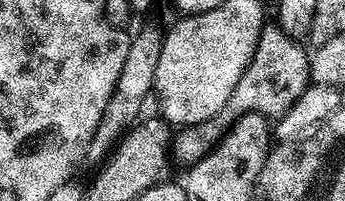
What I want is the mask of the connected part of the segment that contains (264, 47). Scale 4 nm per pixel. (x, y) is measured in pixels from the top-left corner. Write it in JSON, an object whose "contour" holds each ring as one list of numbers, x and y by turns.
{"contour":[[267,23,262,30,256,54,252,54,252,62,244,70,240,82,236,82,236,90,232,90,232,98,228,98,226,105,212,120,183,127,179,131,181,133,173,137,173,159,175,157,184,163,184,166,194,165,221,140,223,132,244,114,255,112,267,118,277,118,285,114,312,83,310,57,307,49,302,49,298,44,301,43,295,37,284,34,284,30,278,27,277,23]]}

